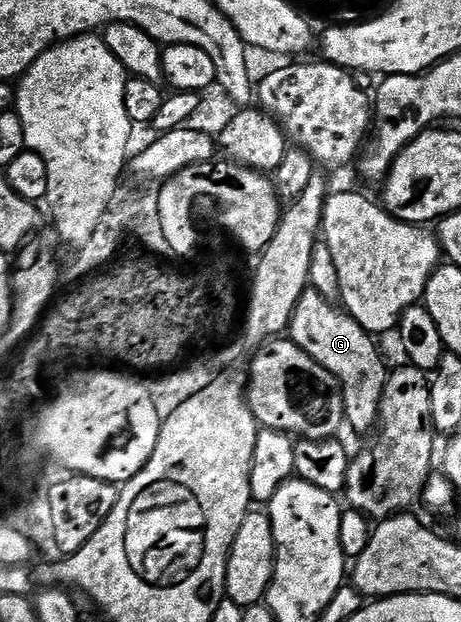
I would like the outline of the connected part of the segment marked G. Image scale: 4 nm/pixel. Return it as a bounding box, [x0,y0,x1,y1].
[289,287,389,433]

